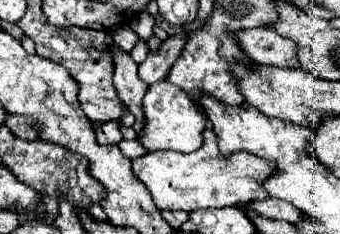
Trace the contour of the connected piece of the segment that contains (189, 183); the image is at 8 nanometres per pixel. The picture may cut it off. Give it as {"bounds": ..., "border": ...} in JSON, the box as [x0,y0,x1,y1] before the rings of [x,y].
{"bounds":[132,129,278,209],"border":[[[212,129],[204,131],[204,145],[194,153],[178,151],[154,151],[144,157],[132,159],[134,175],[146,185],[158,209],[208,209],[208,207],[236,207],[250,201],[266,199],[268,193],[262,181],[278,173],[272,161],[252,157],[252,153],[232,153],[224,155],[218,149],[216,135]]]}

